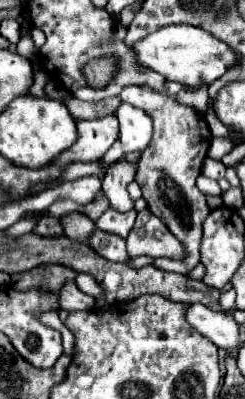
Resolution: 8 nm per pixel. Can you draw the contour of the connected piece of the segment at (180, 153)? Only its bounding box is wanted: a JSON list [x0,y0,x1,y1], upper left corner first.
[128,86,212,274]

